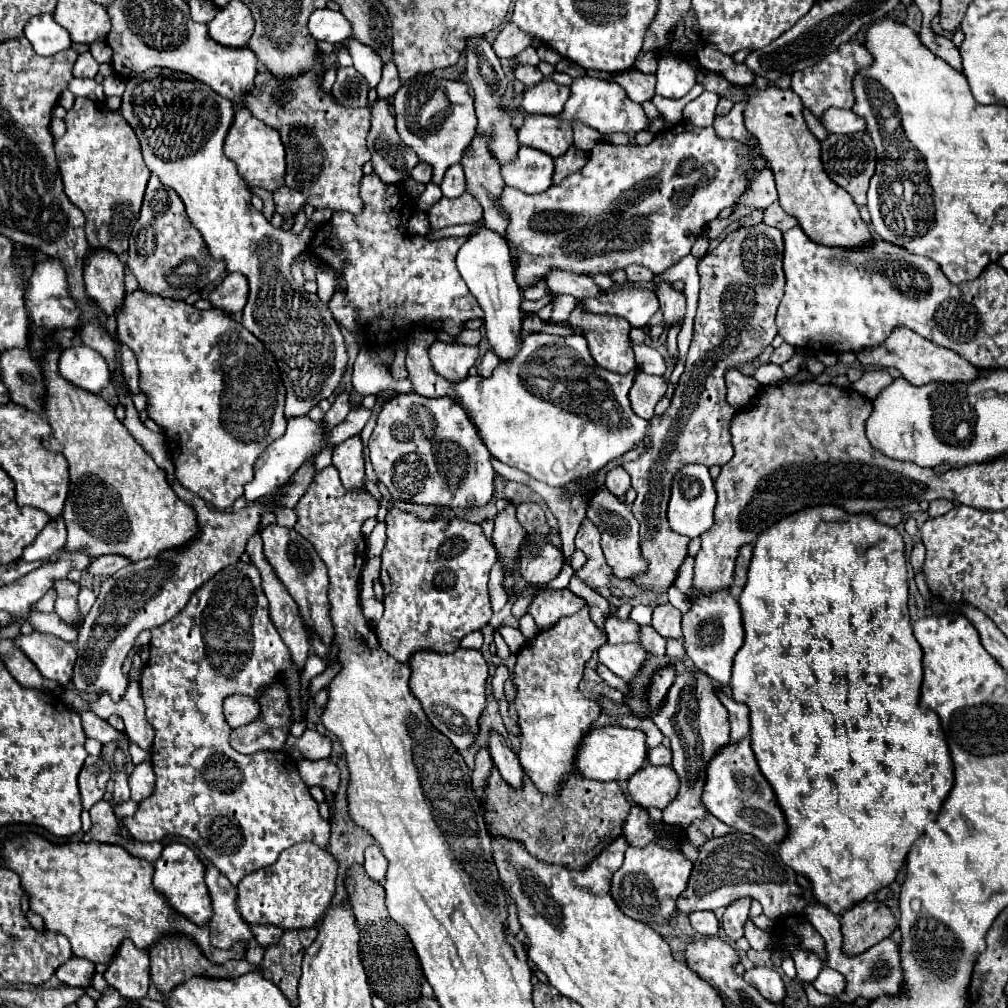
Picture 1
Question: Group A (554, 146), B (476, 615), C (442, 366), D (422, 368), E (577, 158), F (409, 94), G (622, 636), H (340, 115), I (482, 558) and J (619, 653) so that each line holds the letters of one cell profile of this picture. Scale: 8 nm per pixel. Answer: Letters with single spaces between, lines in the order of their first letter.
A
B I
C
D
E
F
G
H
J

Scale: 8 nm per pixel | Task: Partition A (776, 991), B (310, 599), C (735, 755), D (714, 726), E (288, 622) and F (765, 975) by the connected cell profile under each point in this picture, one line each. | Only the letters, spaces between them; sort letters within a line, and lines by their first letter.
A F
B
C
D
E

